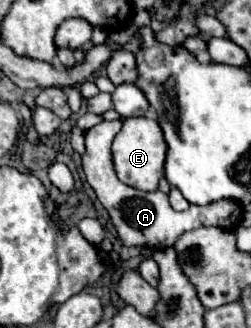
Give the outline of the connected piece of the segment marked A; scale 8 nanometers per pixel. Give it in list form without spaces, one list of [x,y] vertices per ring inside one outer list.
[[[112,120],[112,122],[102,122],[96,124],[94,128],[86,130],[86,152],[82,154],[82,166],[84,166],[84,174],[86,174],[86,182],[94,188],[100,204],[108,210],[112,224],[118,230],[118,236],[122,240],[124,246],[138,246],[138,248],[150,248],[150,250],[160,250],[166,246],[172,246],[174,240],[186,232],[186,230],[194,230],[198,226],[204,226],[202,216],[200,216],[200,208],[198,206],[190,206],[184,212],[176,212],[170,202],[168,196],[160,190],[156,192],[142,192],[136,190],[124,182],[118,180],[114,168],[112,168],[112,154],[110,154],[110,144],[114,140],[114,134],[120,132],[122,128],[122,120]]]

